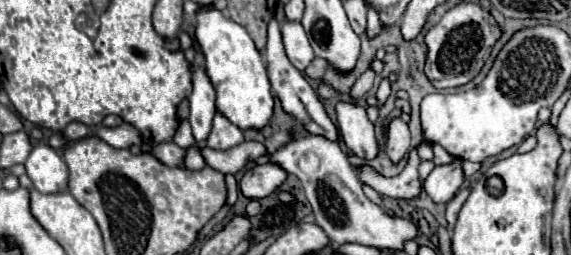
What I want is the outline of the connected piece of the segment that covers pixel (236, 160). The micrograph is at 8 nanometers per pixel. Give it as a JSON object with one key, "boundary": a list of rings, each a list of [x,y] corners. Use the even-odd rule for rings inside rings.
{"boundary":[[[244,141],[228,151],[218,151],[218,149],[210,149],[210,147],[200,147],[200,153],[206,161],[208,167],[220,171],[220,173],[238,173],[240,169],[246,167],[246,163],[256,161],[260,155],[266,153],[262,143],[256,141]]]}

